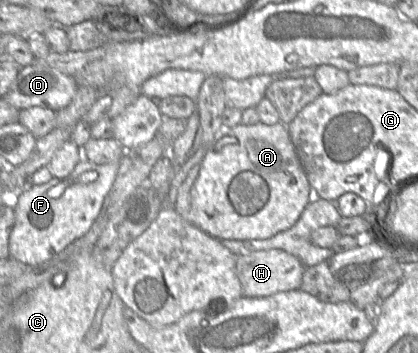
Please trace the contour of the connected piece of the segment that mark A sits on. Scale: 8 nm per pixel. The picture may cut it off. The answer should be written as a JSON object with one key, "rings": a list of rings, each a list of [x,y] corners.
{"rings":[[[282,122],[267,125],[242,123],[223,129],[218,139],[207,149],[200,171],[190,191],[189,221],[216,239],[268,239],[292,227],[306,205],[312,200],[313,189]]]}

